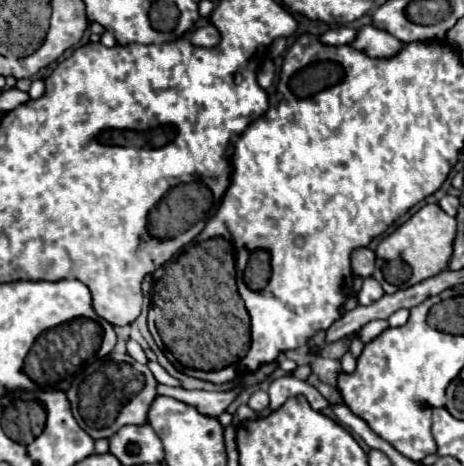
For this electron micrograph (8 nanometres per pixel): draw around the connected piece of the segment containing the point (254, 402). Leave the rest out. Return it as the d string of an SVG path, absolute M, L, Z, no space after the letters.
M256 390L256 392L250 396L248 406L250 406L254 412L260 412L260 410L268 408L268 393L264 390Z

